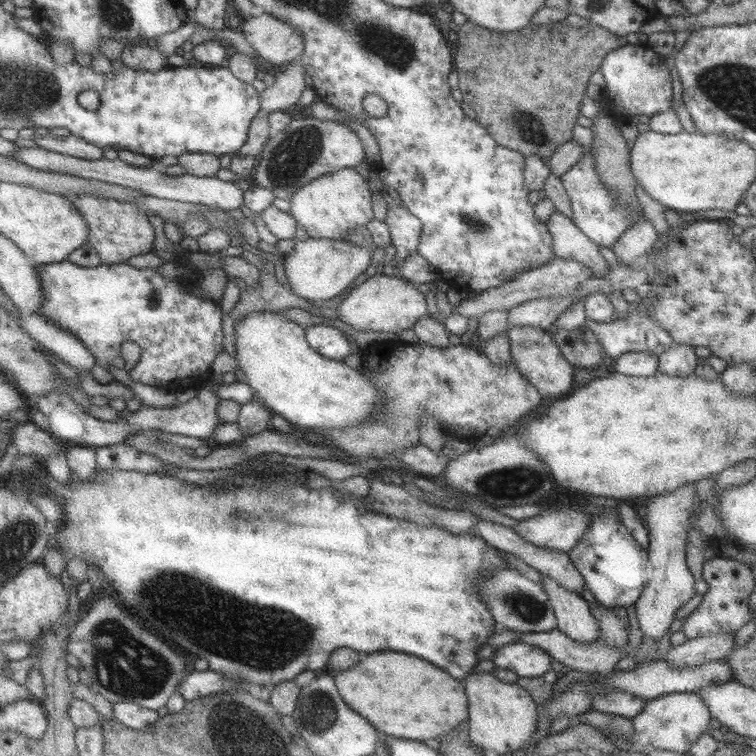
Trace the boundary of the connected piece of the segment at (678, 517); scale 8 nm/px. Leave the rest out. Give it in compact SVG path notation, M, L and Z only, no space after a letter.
M684 483L676 490L657 495L643 512L649 529L649 561L653 571L635 606L643 634L656 640L668 632L676 611L696 592L696 579L688 568L686 556L691 508L697 498L696 483Z

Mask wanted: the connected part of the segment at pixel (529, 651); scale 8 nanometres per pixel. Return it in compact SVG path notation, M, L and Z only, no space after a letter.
M516 641L496 649L492 662L495 668L511 670L518 677L536 678L552 670L551 659L541 648Z

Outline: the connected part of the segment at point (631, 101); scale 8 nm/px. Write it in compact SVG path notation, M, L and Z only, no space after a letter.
M627 43L610 51L599 71L602 72L606 82L601 97L602 104L610 108L619 119L635 114L651 117L672 106L672 76L666 57L653 51L650 46Z

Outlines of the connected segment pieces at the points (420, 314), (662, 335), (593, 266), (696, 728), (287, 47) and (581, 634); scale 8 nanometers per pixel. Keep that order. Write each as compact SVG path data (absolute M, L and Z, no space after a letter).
M376 273L353 289L338 307L341 321L356 331L402 333L413 329L416 322L428 315L425 294L416 285L398 277Z
M642 303L635 305L632 314L626 320L612 320L610 322L595 322L585 320L584 329L589 333L591 339L597 339L602 349L614 359L627 352L648 352L652 354L662 354L673 346L679 344L666 332L662 326L658 326L650 316L648 316L647 306Z
M554 210L547 221L548 231L552 237L552 252L554 258L576 260L587 266L593 276L605 276L613 267L600 254L600 248L584 232L577 228L572 220Z
M670 693L649 700L639 715L632 717L632 750L646 750L648 747L658 750L671 750L685 753L690 750L701 736L710 730L710 711L708 705L696 693Z
M266 12L246 19L242 30L261 58L272 62L277 69L301 61L307 49L302 30Z
M540 573L540 582L554 607L557 628L577 641L596 641L599 626L584 597L544 573Z

